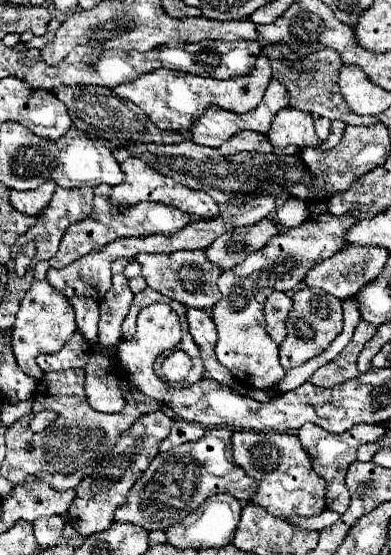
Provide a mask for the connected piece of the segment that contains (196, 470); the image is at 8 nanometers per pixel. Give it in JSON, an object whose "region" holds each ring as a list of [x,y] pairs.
{"region":[[[209,428],[205,436],[181,444],[169,452],[159,452],[149,468],[135,480],[133,488],[129,490],[127,504],[117,508],[115,520],[117,522],[131,522],[143,526],[145,530],[167,530],[169,526],[183,520],[189,512],[193,512],[207,496],[213,494],[231,494],[237,500],[247,502],[255,492],[253,480],[233,464],[231,456],[231,430]]]}

